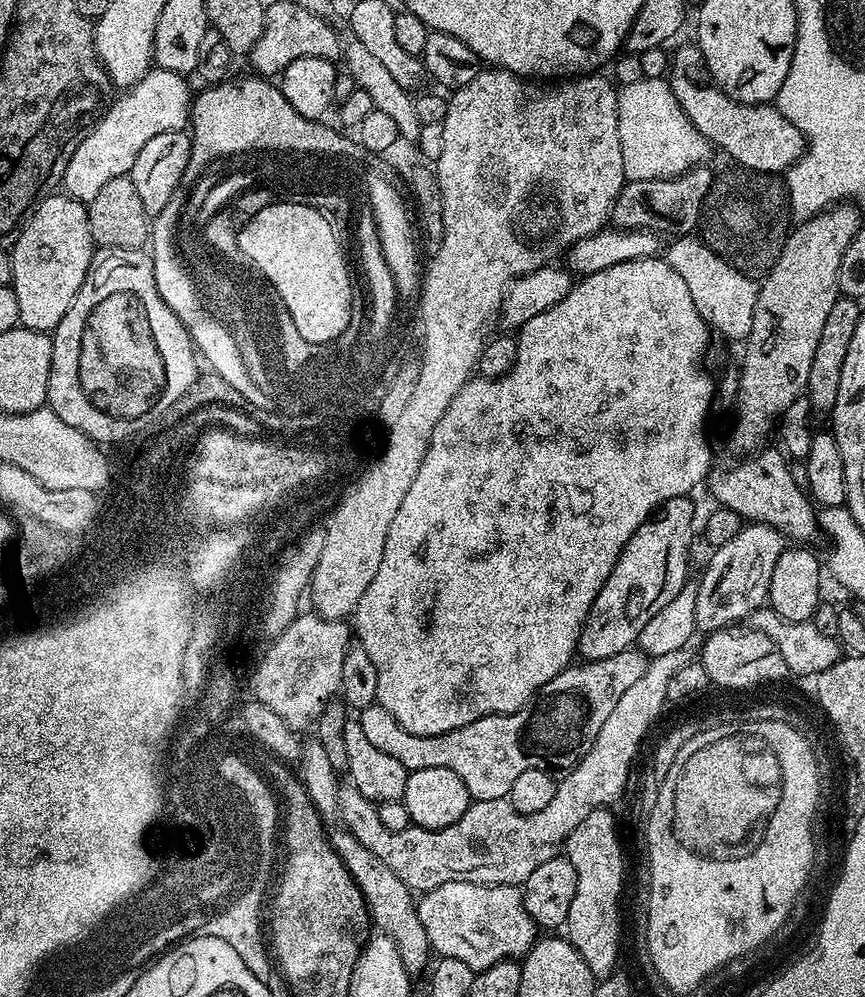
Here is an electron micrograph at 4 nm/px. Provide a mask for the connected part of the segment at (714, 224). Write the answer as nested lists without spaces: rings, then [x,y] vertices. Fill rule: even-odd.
[[[736,170],[733,176],[724,176],[713,183],[707,200],[704,201],[702,219],[698,232],[705,244],[714,250],[734,270],[746,274],[754,281],[761,281],[782,254],[782,246],[788,240],[790,225],[794,217],[788,207],[788,190],[785,181],[779,175],[770,172],[749,172]]]

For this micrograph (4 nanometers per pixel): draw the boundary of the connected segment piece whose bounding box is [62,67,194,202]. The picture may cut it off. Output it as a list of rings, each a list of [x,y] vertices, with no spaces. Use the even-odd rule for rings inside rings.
[[[153,67],[133,88],[121,91],[107,105],[100,121],[74,150],[74,158],[64,171],[62,188],[69,196],[87,202],[110,182],[119,176],[127,176],[138,158],[138,150],[158,134],[179,132],[189,123],[194,92],[188,89],[183,75],[165,68]]]

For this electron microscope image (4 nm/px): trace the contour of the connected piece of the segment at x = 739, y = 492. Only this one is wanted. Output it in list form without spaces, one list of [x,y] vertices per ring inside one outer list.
[[[765,447],[739,462],[732,462],[736,464],[730,465],[729,468],[717,467],[709,475],[706,488],[712,491],[719,507],[734,510],[734,514],[738,514],[741,521],[768,524],[771,528],[777,528],[792,542],[812,542],[808,540],[818,536],[817,509],[798,476],[796,481],[796,476],[792,473],[793,465],[788,457],[783,451],[773,448]]]

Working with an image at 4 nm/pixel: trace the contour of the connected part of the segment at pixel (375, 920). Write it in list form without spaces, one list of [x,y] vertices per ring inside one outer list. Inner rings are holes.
[[[315,734],[308,737],[309,740],[305,739],[300,745],[298,757],[298,765],[300,764],[298,775],[302,786],[306,794],[310,794],[310,802],[314,802],[314,810],[318,810],[322,818],[330,846],[334,846],[338,858],[342,858],[346,870],[359,886],[364,902],[368,905],[371,923],[375,927],[377,924],[380,927],[377,929],[383,935],[389,936],[394,946],[398,946],[402,966],[406,966],[409,977],[416,978],[424,967],[424,971],[429,967],[430,945],[426,938],[426,930],[418,918],[414,893],[411,888],[404,885],[402,878],[398,878],[398,874],[394,874],[394,870],[390,870],[390,866],[386,866],[386,862],[382,862],[382,858],[375,857],[370,850],[366,850],[366,846],[362,846],[362,842],[358,842],[358,838],[354,838],[354,834],[350,834],[350,830],[342,822],[342,814],[338,806],[340,797],[340,784],[336,782],[338,773],[330,764],[319,738]]]

